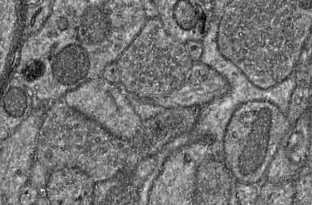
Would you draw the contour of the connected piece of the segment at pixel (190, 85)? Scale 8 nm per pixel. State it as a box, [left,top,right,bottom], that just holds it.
[150,61,229,109]

